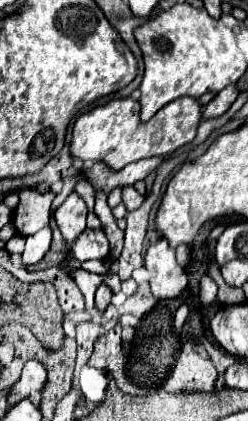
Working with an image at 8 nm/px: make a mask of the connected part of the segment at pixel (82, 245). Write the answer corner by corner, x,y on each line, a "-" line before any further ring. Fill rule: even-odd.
86,229
72,245
72,255
82,263
90,259
106,259
110,245
102,229

